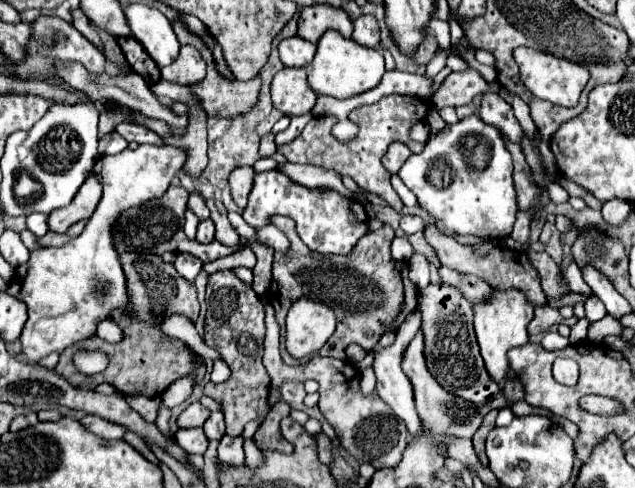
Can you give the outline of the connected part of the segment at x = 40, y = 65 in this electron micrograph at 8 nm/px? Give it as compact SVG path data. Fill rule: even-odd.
M41 16L41 18L37 18L33 22L33 38L29 42L27 60L17 66L17 74L21 78L27 78L31 74L49 74L51 78L55 78L53 62L57 58L81 62L91 74L103 74L105 72L105 56L103 56L103 52L99 52L83 34L79 34L71 24L67 24L65 20L61 20L57 16Z

